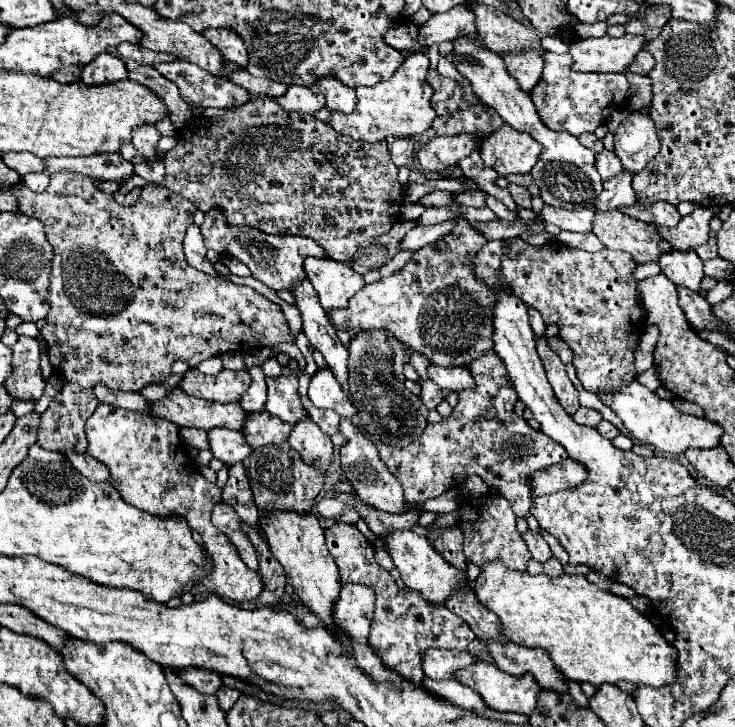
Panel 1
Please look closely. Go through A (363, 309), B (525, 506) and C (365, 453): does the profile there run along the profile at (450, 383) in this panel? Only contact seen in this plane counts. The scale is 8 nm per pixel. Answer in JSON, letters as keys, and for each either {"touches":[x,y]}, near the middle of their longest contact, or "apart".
{"A":{"touches":[448,366]},"B":{"touches":[473,378]},"C":"apart"}

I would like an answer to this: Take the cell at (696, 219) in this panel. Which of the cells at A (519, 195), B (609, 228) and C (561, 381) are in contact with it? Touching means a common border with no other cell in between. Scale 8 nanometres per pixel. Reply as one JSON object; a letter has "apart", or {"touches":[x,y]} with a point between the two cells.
{"A":"apart","B":{"touches":[664,238]},"C":"apart"}

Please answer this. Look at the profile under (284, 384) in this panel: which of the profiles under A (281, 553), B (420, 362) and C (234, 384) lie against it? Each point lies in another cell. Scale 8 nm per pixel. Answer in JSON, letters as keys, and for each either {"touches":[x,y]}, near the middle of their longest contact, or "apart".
{"A":"apart","B":"apart","C":"apart"}

